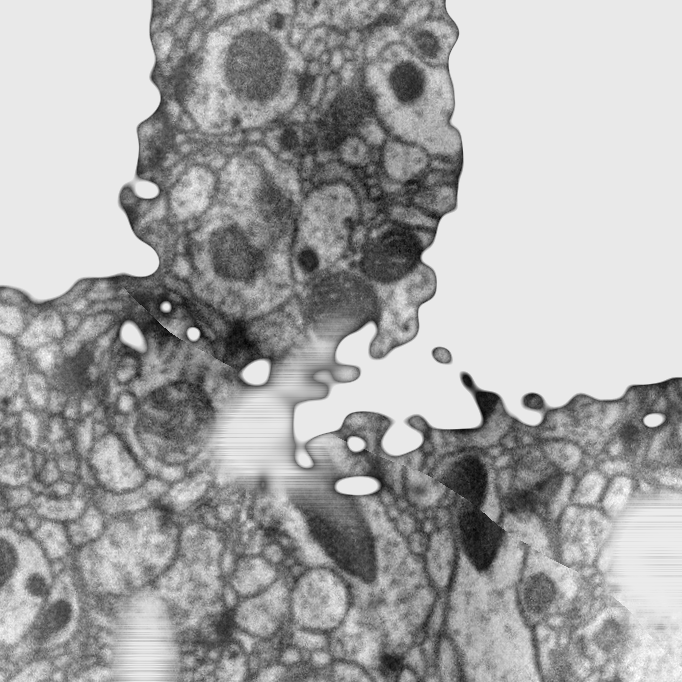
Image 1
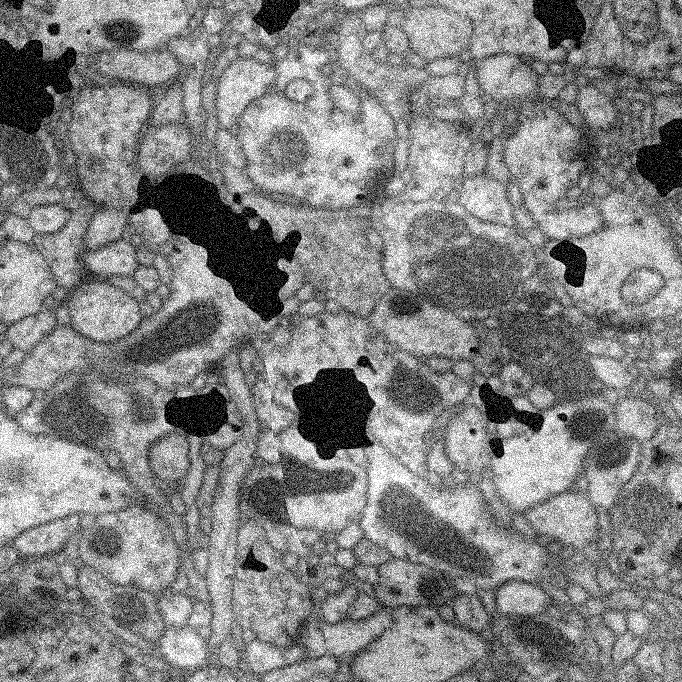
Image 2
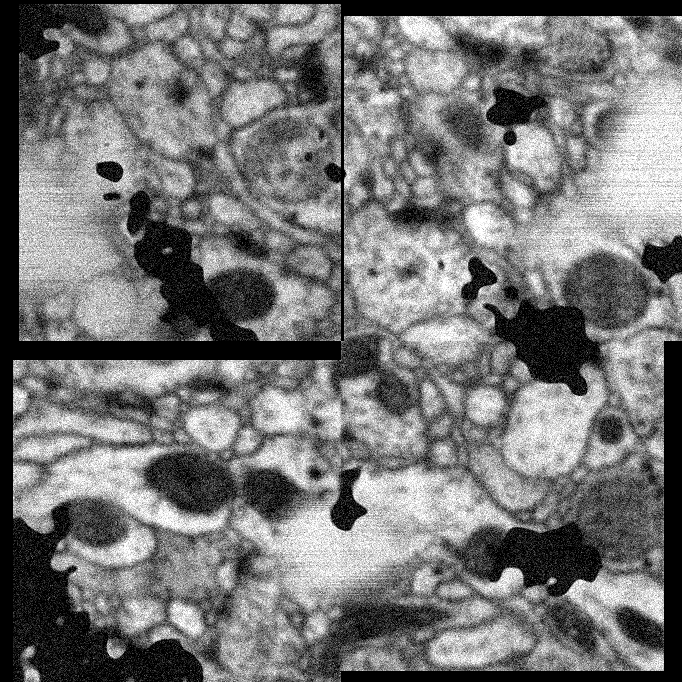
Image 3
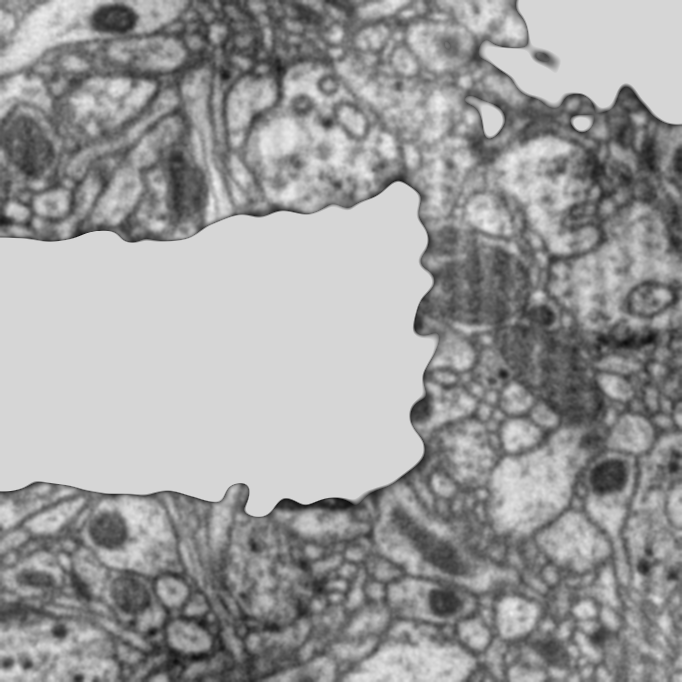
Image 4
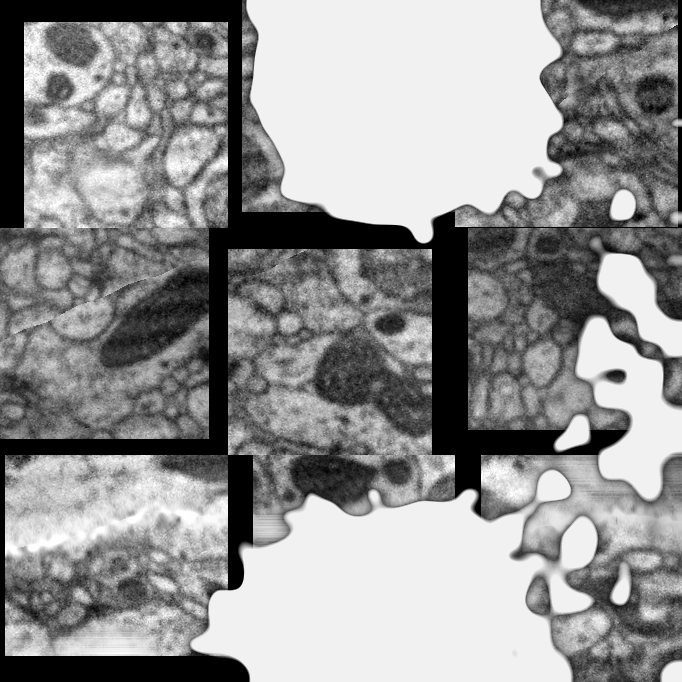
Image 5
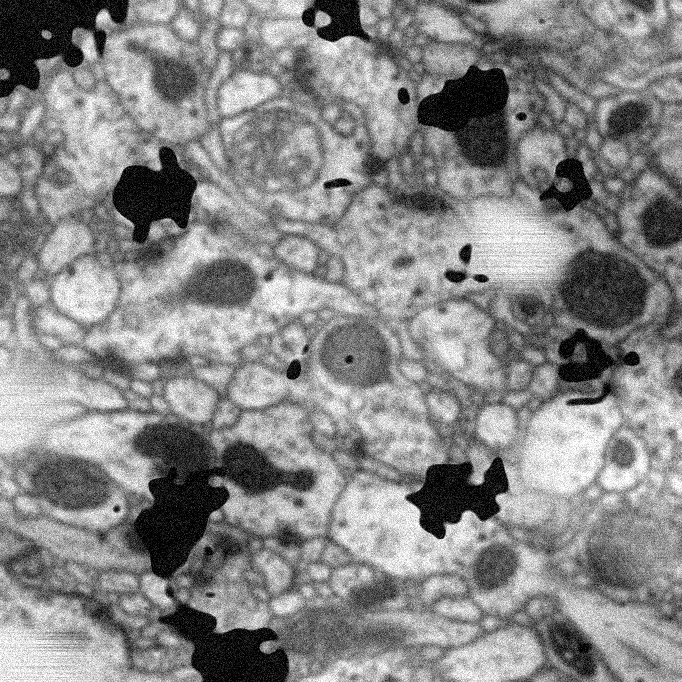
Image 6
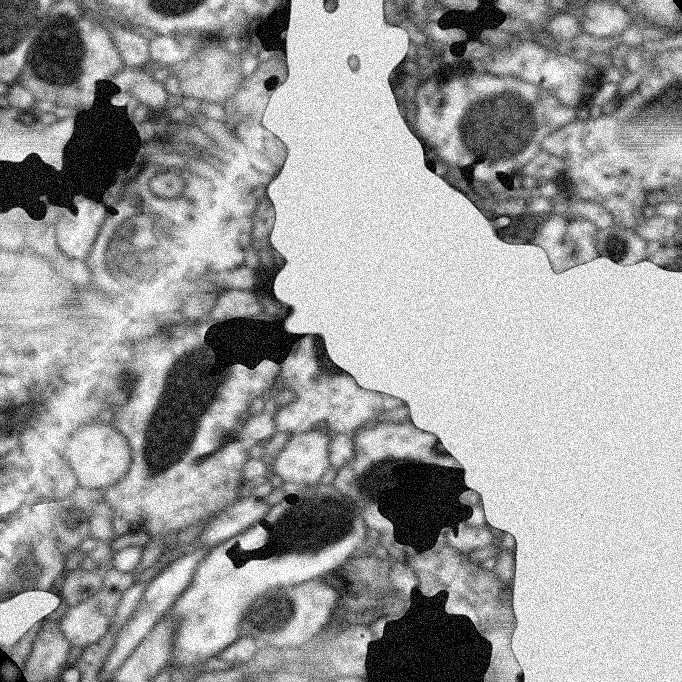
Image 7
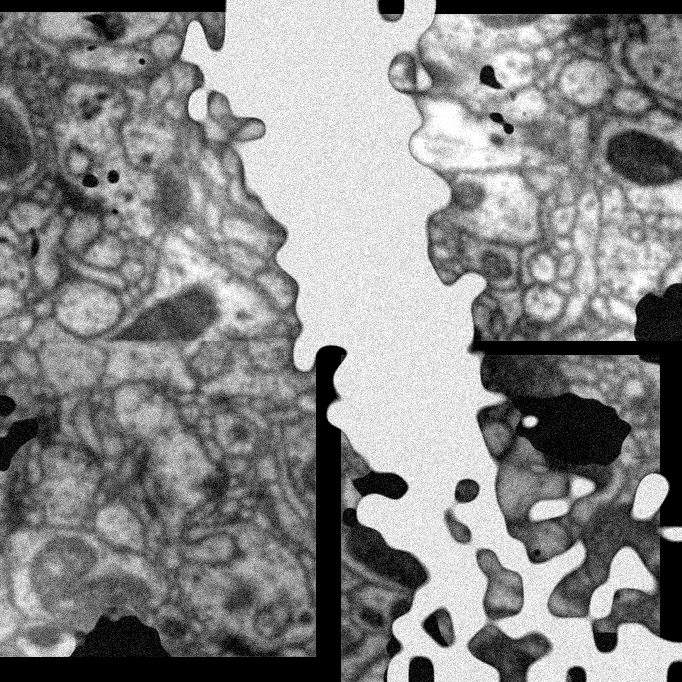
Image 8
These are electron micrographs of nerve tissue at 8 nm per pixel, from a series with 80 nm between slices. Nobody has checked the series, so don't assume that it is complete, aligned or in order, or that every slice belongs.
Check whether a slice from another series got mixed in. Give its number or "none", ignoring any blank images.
none

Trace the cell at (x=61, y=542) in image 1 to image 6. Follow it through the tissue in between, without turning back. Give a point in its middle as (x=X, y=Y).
(x=162, y=10)

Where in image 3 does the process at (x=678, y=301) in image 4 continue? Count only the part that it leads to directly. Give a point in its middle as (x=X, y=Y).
(x=601, y=288)

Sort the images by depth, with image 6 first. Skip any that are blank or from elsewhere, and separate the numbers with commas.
6, 3, 7, 1, 5, 8, 2, 4

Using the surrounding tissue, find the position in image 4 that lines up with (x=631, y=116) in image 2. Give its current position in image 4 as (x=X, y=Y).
(x=633, y=130)

